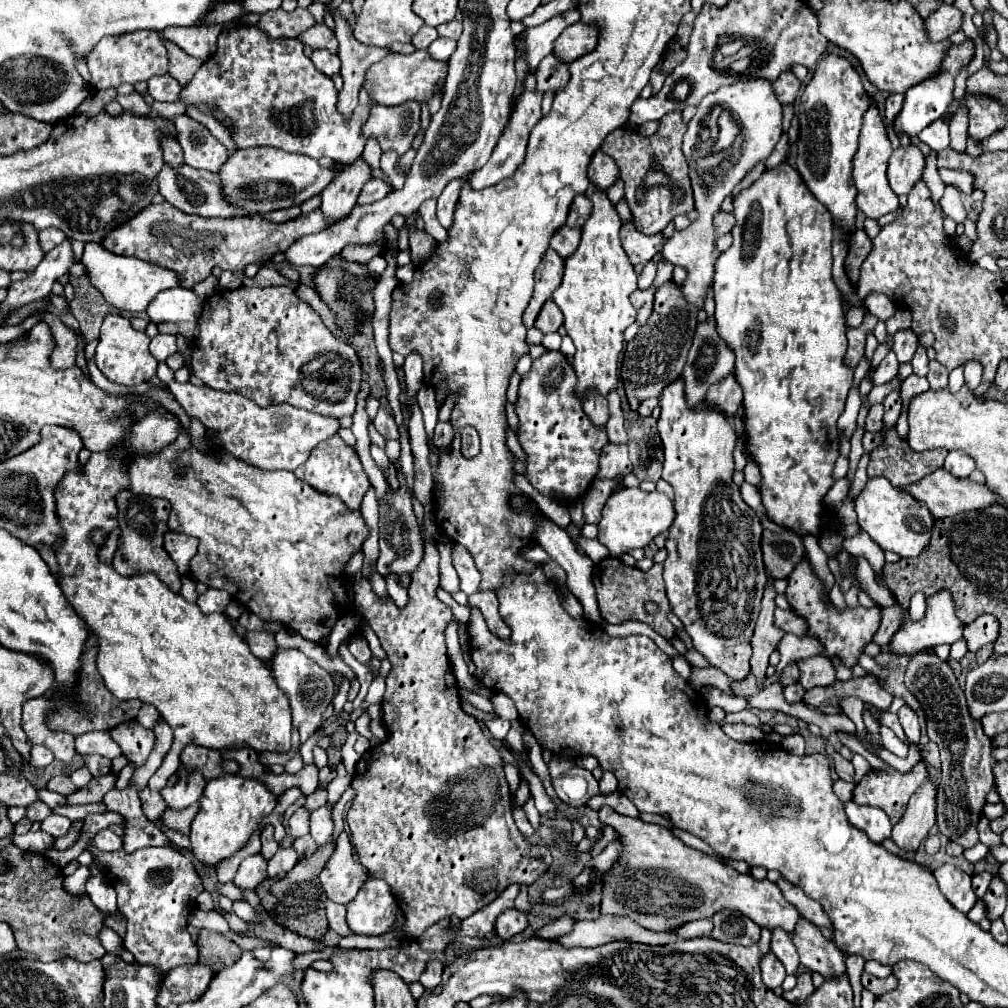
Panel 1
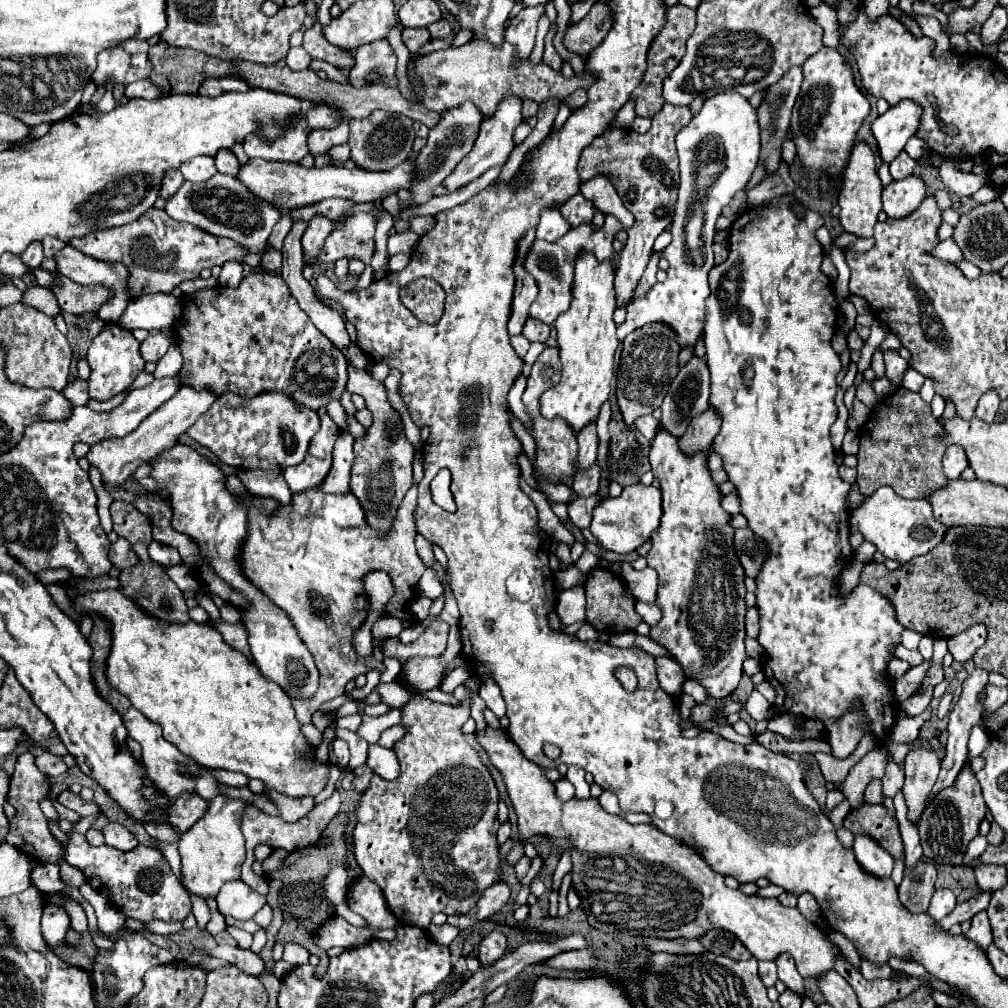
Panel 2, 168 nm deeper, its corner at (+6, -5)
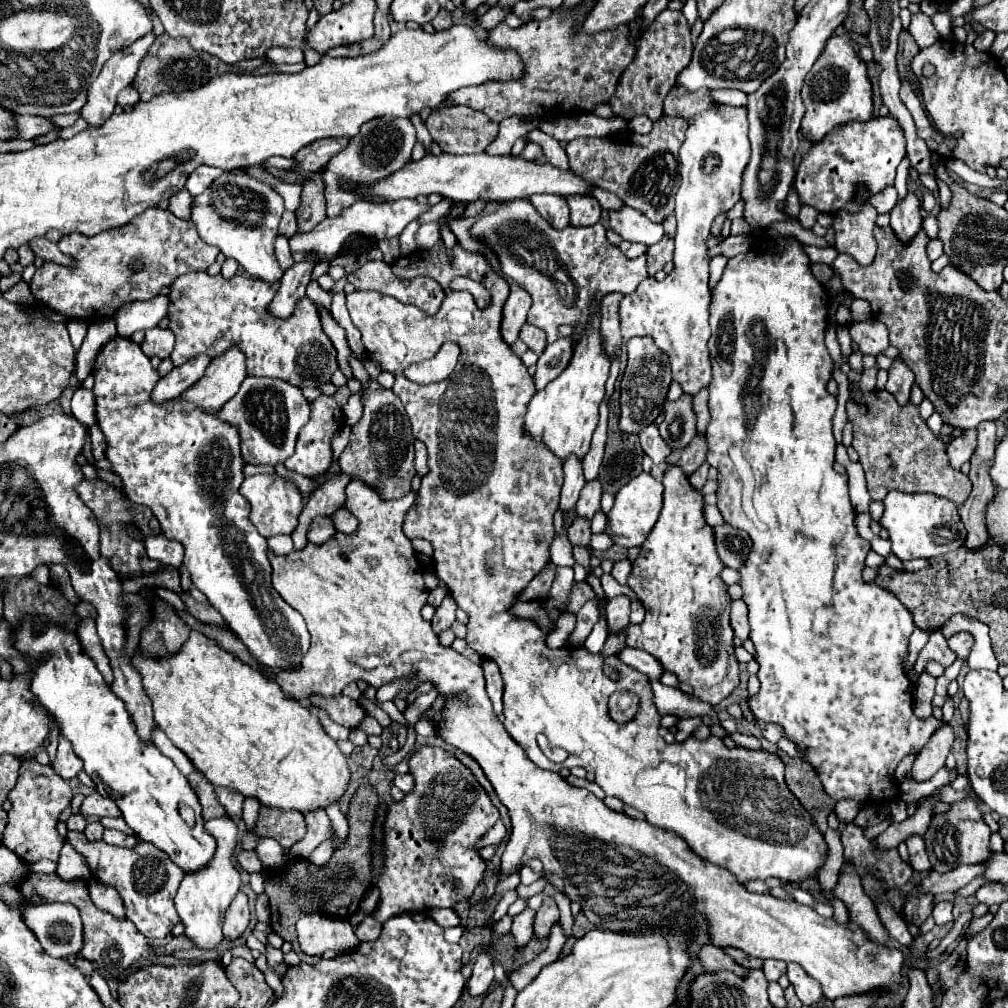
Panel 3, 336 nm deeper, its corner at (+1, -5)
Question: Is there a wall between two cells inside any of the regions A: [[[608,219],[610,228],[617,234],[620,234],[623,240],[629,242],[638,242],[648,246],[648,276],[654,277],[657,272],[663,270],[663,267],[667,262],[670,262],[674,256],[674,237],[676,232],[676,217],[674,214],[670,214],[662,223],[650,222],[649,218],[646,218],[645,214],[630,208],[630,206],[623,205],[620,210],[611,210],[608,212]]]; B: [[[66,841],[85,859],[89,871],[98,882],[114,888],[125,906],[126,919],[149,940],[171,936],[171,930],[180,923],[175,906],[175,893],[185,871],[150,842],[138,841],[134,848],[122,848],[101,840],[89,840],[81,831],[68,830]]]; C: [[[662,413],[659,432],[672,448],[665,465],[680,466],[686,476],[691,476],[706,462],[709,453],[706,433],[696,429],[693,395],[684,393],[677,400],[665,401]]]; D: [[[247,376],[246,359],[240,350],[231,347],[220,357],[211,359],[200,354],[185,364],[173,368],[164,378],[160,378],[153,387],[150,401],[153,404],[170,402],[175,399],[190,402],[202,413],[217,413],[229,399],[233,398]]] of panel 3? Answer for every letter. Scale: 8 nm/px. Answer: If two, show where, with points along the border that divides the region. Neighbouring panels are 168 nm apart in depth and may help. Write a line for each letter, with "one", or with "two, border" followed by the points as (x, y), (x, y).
A: two, border (662, 223), (662, 237), (659, 241), (648, 246)
B: one
C: two, border (697, 433), (683, 447), (672, 449)
D: two, border (212, 359), (202, 375), (180, 395), (180, 398)

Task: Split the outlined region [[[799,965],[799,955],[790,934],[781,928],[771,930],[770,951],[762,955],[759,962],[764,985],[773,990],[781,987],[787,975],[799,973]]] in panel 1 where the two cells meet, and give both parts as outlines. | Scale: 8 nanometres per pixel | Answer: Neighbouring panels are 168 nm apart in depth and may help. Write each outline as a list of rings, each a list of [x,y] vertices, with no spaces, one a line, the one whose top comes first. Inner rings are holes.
[[[781,928],[771,930],[770,951],[783,964],[787,975],[799,973],[798,966],[801,965],[799,955],[787,931]]]
[[[772,951],[762,955],[759,966],[761,969],[761,979],[766,987],[773,990],[781,987],[784,979],[787,977],[786,969],[783,968],[783,964],[779,961],[778,957],[772,954]]]

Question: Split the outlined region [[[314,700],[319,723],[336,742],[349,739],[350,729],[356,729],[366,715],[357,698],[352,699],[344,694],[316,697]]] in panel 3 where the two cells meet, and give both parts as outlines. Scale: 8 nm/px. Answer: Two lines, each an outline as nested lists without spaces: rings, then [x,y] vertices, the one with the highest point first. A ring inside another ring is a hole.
[[[344,694],[337,697],[316,697],[314,700],[315,708],[324,708],[333,722],[348,729],[356,729],[366,715],[357,698],[352,699]]]
[[[316,708],[315,710],[318,714],[319,723],[330,738],[333,738],[336,742],[349,739],[350,729],[337,724],[337,722],[333,722],[324,708]]]

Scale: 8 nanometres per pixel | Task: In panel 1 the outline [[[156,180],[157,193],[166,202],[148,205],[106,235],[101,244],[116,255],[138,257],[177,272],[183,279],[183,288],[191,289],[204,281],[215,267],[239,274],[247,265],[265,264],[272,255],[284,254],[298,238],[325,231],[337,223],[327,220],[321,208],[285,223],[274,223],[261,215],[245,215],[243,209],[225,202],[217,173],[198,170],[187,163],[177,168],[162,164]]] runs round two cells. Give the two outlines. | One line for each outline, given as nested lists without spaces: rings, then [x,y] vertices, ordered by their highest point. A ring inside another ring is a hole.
[[[164,163],[158,176],[156,176],[156,180],[158,182],[157,193],[162,195],[167,203],[188,215],[204,218],[233,218],[245,215],[243,209],[237,209],[237,207],[231,206],[229,202],[225,202],[221,190],[221,178],[217,173],[198,170],[190,167],[187,163],[183,163],[177,168]]]
[[[161,202],[142,209],[130,221],[106,235],[101,244],[116,255],[138,257],[159,267],[171,269],[183,279],[183,288],[191,289],[210,276],[215,267],[239,274],[247,265],[265,264],[272,255],[284,254],[298,238],[325,231],[335,223],[337,221],[327,220],[321,208],[285,223],[274,223],[261,215],[233,218],[191,216],[170,203]]]

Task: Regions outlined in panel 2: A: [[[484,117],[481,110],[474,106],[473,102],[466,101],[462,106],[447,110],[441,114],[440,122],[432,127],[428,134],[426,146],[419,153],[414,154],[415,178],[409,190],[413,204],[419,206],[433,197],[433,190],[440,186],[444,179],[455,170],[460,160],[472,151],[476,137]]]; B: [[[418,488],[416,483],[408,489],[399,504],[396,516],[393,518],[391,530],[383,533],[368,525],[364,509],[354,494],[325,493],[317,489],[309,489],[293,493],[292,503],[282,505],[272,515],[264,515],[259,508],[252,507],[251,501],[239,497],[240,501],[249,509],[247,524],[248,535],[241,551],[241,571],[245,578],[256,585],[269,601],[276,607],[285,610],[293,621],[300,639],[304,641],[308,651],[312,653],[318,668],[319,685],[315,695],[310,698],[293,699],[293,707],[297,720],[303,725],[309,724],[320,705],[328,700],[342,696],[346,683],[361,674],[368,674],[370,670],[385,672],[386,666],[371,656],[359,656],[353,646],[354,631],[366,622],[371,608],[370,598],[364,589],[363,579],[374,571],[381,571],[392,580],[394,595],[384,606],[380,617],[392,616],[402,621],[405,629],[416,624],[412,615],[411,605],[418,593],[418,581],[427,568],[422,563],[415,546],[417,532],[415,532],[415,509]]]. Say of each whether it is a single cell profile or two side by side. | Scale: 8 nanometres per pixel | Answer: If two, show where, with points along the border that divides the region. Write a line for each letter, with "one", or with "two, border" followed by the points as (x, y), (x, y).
A: one
B: one

